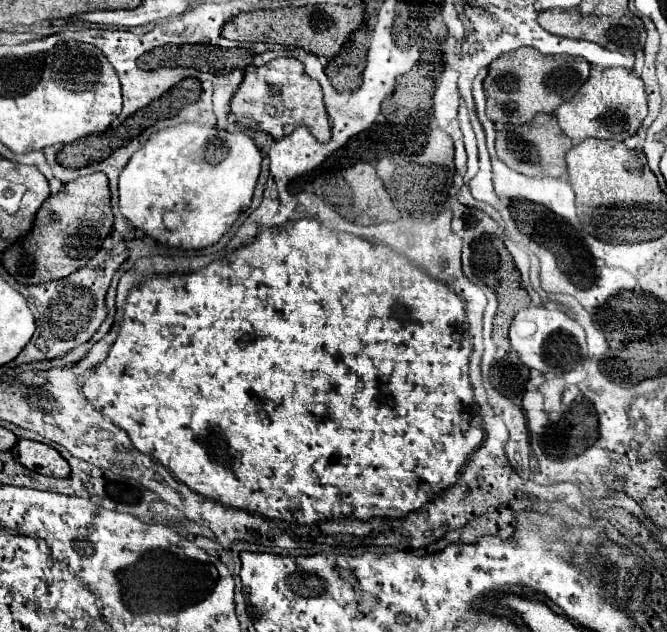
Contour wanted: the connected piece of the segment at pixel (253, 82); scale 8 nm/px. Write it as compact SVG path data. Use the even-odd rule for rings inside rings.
M278 57L258 69L248 69L230 101L230 113L234 113L240 127L264 131L274 139L286 137L296 127L306 127L320 143L328 143L330 139L330 121L324 109L322 89L304 73L302 63L292 57Z

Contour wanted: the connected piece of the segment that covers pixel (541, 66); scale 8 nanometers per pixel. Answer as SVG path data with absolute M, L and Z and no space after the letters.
M522 47L500 55L484 79L484 91L488 97L486 115L494 123L524 125L534 119L536 113L552 113L560 103L568 101L588 79L590 65L586 59L572 57L572 83L570 83L570 59L566 55L540 55L532 47Z

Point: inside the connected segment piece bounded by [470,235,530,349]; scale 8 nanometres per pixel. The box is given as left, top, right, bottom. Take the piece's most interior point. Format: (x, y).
(493, 265)

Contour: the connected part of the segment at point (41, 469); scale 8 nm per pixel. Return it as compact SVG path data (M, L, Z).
M20 439L18 445L12 449L12 455L26 469L32 469L40 475L48 475L48 477L68 477L70 475L68 461L54 447L46 443Z

